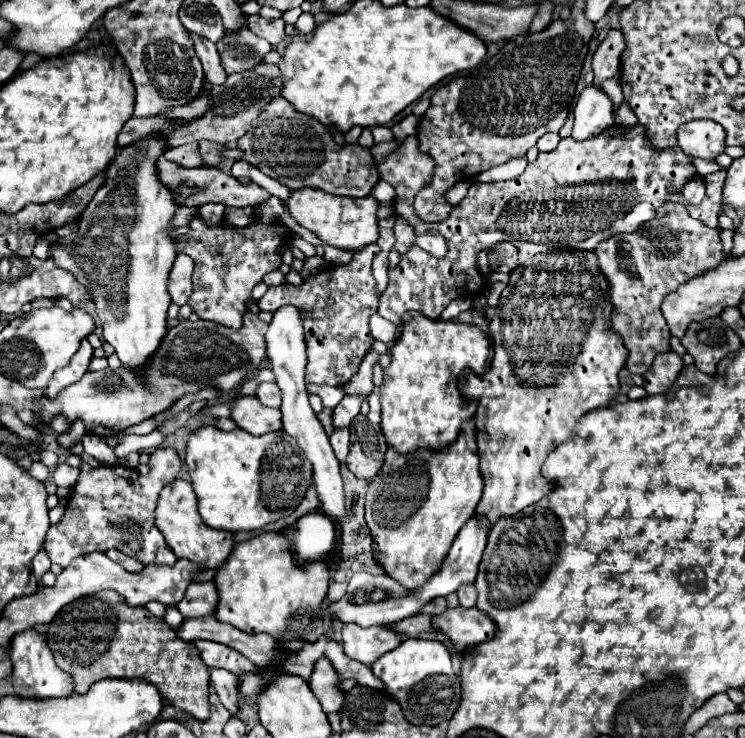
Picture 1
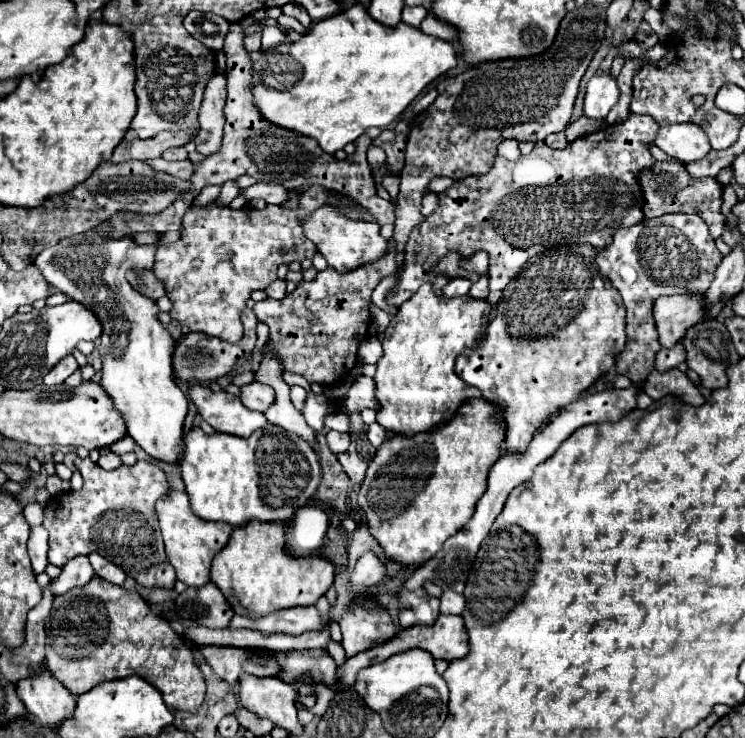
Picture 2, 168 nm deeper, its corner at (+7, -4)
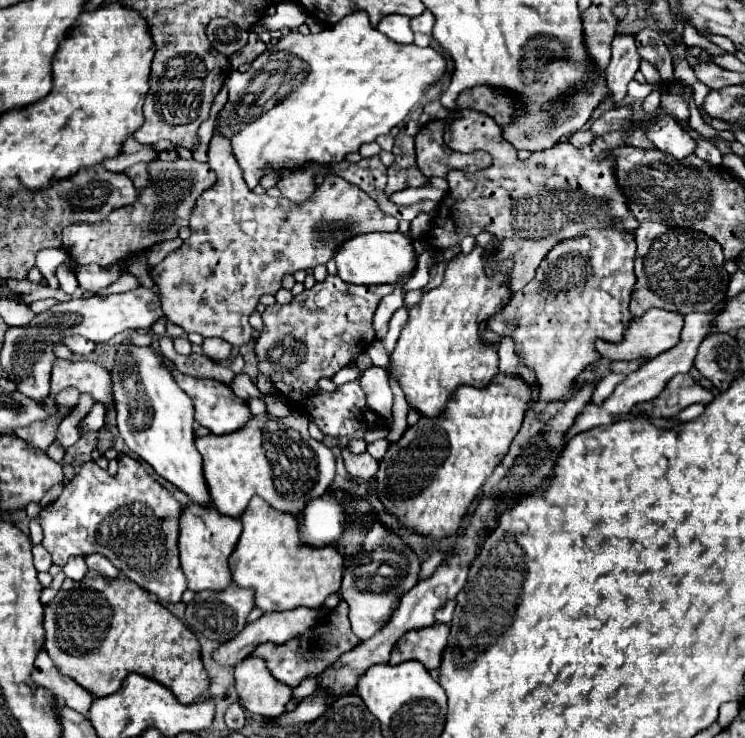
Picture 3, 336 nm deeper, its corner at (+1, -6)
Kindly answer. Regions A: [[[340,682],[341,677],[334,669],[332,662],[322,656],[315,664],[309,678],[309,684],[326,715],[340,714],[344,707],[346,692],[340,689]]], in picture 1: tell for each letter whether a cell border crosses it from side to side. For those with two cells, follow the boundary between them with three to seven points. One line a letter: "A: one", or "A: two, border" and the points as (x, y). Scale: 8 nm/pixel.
A: one

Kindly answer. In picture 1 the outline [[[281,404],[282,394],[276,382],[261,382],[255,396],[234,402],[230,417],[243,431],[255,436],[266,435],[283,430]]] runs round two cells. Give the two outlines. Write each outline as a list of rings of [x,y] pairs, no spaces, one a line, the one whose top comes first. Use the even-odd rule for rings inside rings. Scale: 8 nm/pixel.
[[[261,382],[255,396],[266,407],[280,408],[282,404],[282,394],[276,382]]]
[[[256,396],[242,397],[235,401],[230,417],[238,428],[255,436],[283,430],[280,409],[264,406]]]

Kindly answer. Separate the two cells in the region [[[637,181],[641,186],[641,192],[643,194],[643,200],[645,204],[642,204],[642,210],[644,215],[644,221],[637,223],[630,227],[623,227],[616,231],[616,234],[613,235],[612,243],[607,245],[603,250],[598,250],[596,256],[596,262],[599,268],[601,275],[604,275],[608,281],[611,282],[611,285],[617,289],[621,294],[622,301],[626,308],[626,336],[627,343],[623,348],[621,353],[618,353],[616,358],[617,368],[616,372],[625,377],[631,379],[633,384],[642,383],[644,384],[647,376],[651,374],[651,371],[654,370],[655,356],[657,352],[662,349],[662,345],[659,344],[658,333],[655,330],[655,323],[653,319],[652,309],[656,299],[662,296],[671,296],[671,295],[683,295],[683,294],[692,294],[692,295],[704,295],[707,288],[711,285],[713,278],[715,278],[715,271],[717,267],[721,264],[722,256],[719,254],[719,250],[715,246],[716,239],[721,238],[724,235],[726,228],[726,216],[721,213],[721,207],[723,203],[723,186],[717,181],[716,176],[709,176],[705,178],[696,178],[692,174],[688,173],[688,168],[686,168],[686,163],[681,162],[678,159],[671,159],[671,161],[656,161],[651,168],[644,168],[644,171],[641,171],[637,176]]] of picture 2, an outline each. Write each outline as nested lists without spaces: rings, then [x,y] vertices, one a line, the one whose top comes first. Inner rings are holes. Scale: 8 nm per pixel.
[[[671,159],[656,161],[651,168],[644,168],[637,176],[637,181],[645,201],[645,204],[642,204],[644,219],[654,219],[670,213],[694,214],[705,221],[713,240],[724,235],[727,226],[726,216],[721,213],[724,192],[716,176],[696,178],[688,173],[686,163]]]
[[[670,213],[620,228],[611,244],[598,250],[599,271],[621,294],[626,308],[627,343],[616,358],[618,374],[625,375],[633,384],[644,384],[654,370],[657,352],[662,349],[652,314],[656,299],[671,295],[704,295],[721,260],[705,221],[686,213]]]

